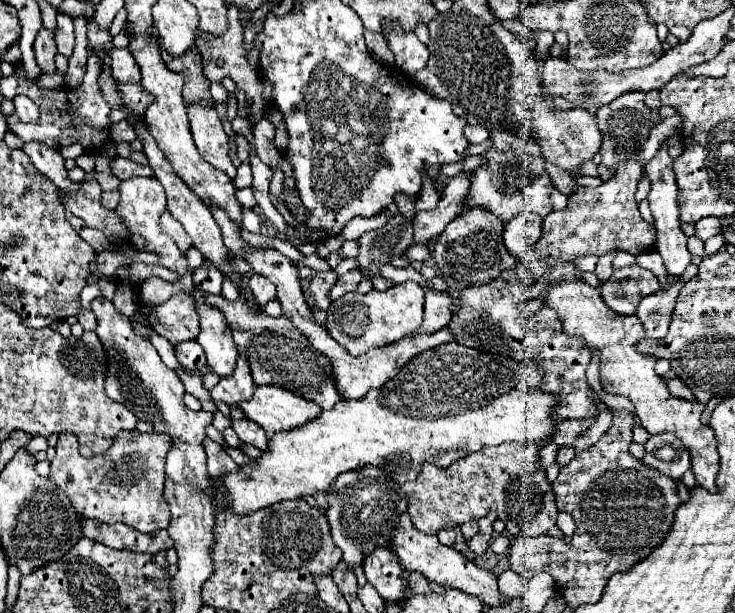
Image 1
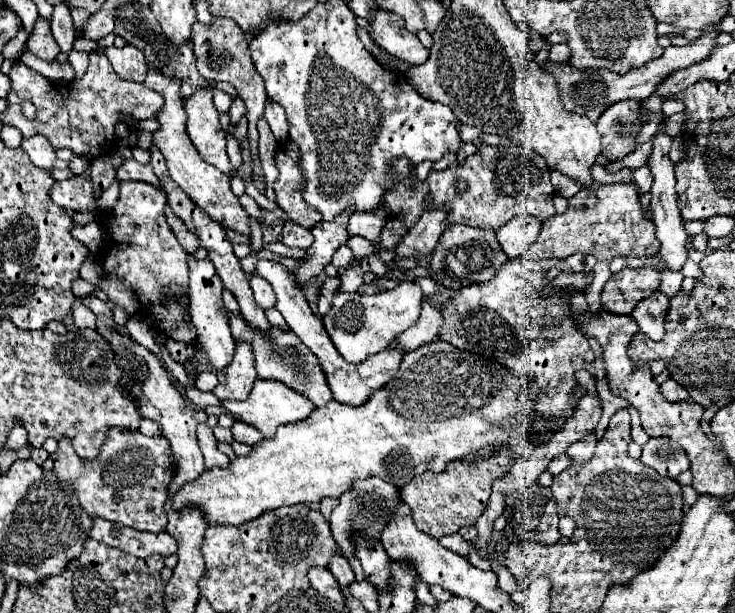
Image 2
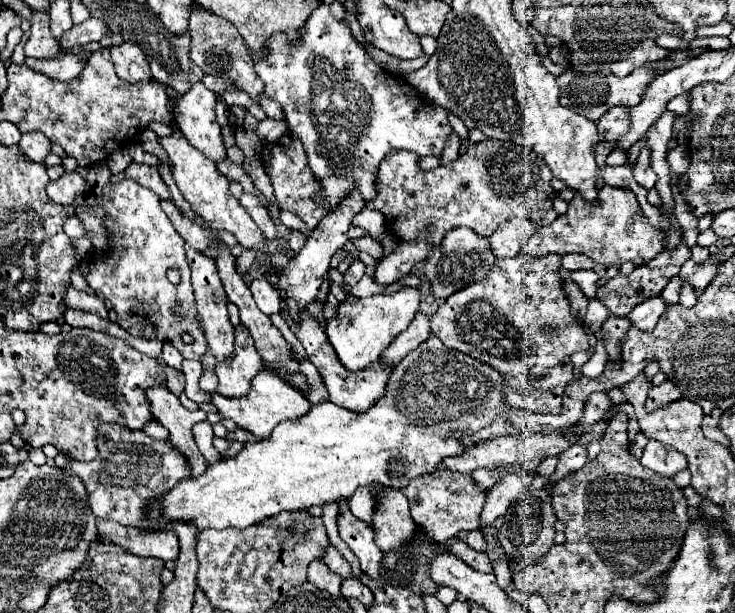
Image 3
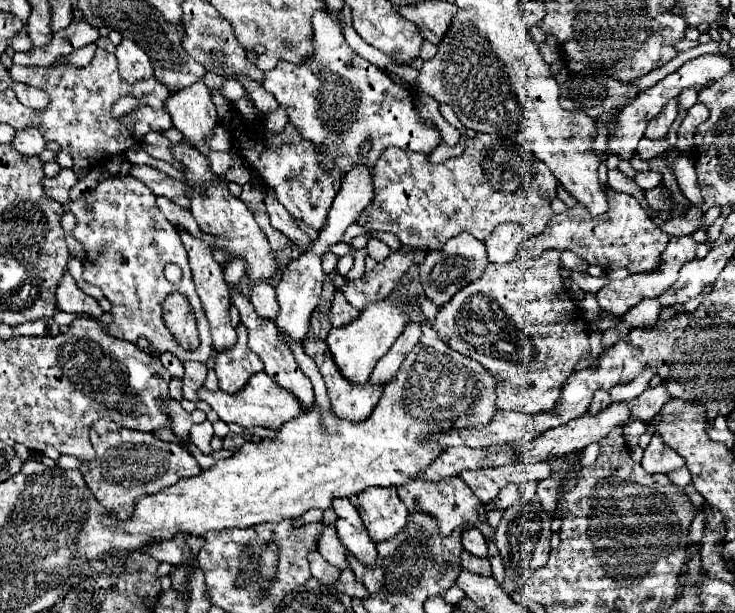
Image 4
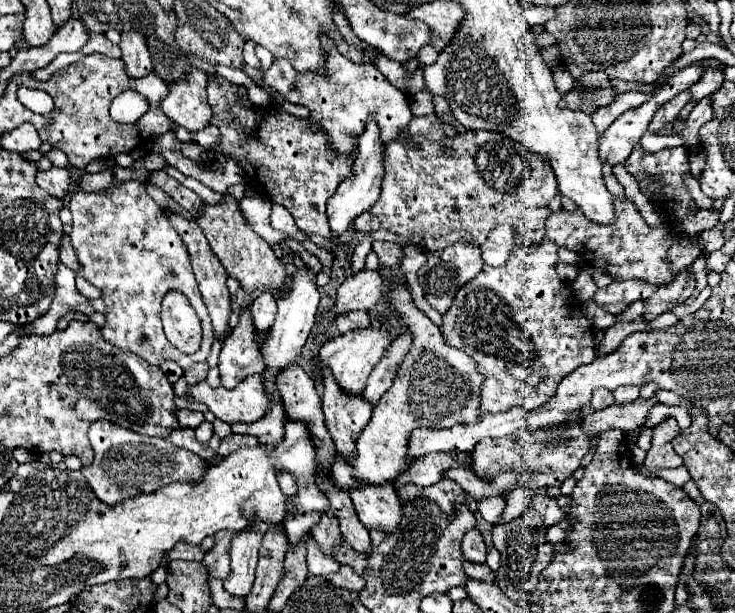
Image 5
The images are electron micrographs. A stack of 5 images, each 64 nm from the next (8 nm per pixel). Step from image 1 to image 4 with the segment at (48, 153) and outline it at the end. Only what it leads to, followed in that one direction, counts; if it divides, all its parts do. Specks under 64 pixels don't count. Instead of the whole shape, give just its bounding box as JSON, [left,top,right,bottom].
[12,128,46,156]

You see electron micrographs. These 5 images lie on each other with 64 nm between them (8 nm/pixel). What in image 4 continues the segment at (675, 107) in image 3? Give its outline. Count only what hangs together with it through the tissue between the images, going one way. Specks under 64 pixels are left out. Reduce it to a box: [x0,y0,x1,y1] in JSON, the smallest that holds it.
[678,82,714,110]

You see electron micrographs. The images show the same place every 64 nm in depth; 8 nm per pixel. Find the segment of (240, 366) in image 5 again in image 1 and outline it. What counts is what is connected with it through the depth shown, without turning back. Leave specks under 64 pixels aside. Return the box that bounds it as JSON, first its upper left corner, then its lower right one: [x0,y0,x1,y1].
[210,352,256,406]

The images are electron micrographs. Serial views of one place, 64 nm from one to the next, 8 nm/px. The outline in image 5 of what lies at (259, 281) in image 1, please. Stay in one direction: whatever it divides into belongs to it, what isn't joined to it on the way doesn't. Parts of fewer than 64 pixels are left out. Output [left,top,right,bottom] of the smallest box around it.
[252,292,276,332]

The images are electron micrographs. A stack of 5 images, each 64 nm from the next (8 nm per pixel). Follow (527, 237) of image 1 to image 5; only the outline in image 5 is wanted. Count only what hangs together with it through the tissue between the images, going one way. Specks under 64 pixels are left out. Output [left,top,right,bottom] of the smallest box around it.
[480,226,514,266]

